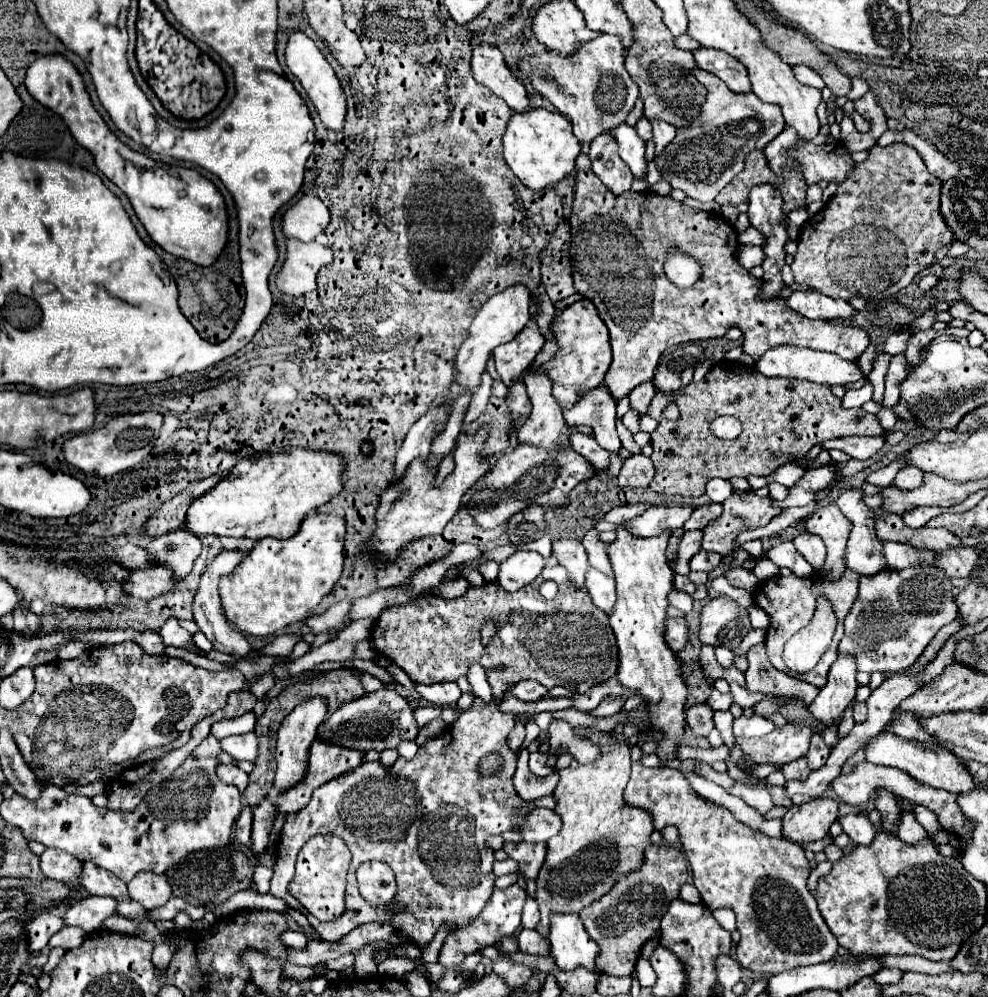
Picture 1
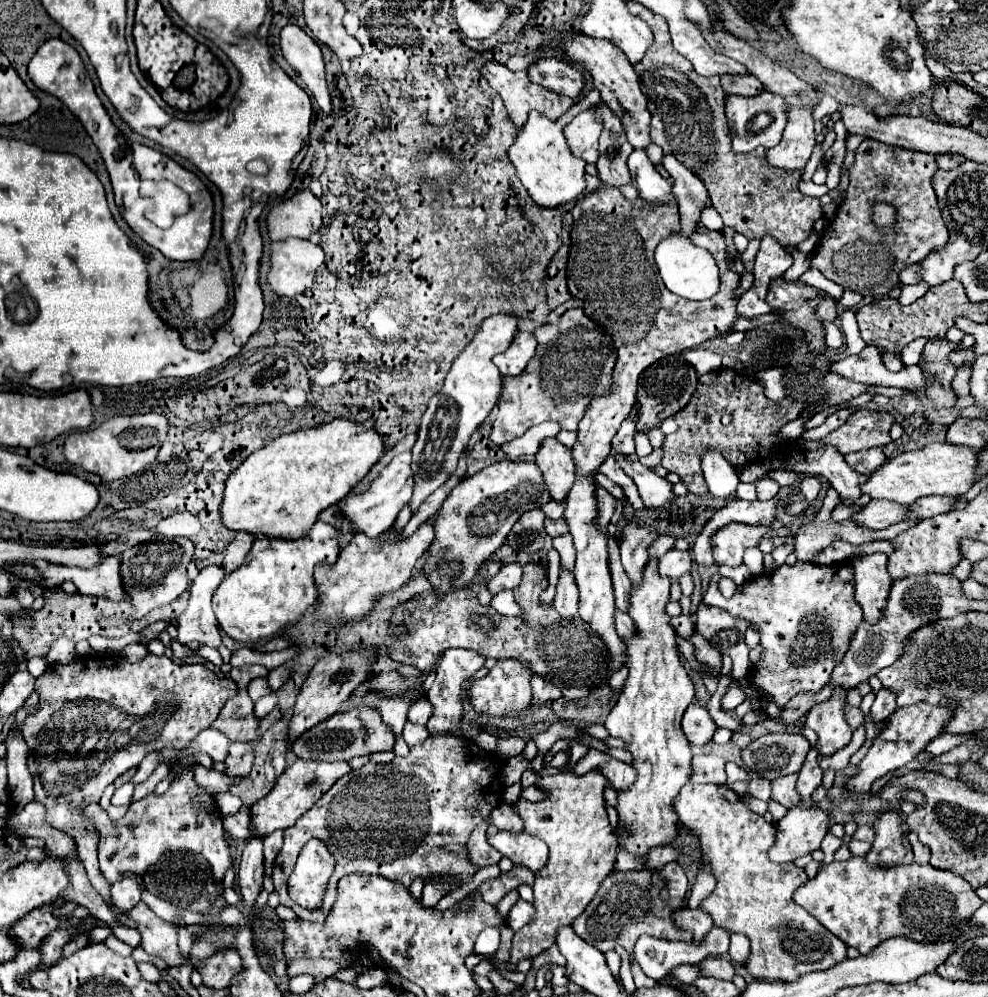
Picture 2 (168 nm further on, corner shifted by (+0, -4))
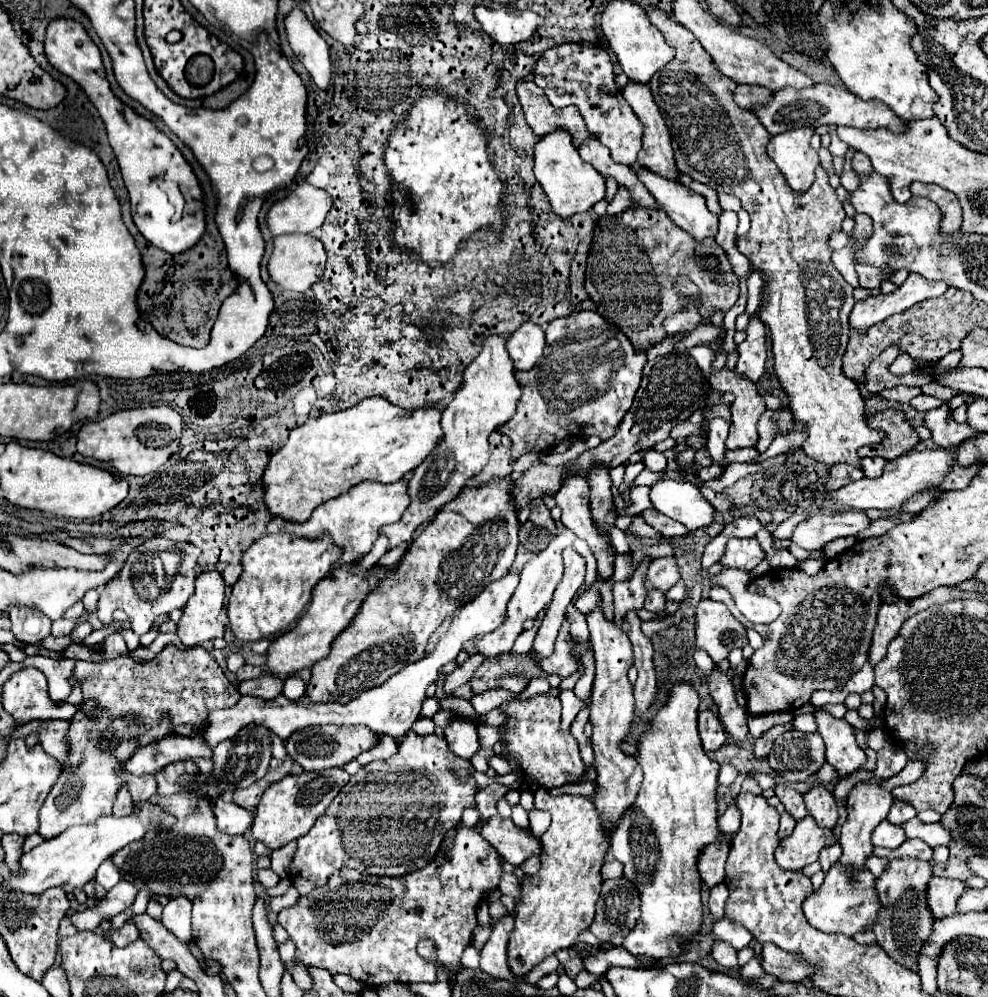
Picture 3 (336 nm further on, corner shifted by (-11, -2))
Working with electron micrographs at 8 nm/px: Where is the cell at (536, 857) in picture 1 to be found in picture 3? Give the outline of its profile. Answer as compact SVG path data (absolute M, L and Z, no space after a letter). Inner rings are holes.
M494 815L482 821L480 835L508 861L514 865L522 865L522 861L530 855L540 855L540 839L530 835L528 831L516 827L512 819L504 819Z

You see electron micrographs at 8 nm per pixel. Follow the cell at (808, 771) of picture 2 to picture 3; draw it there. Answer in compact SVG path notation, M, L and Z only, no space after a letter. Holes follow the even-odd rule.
M816 783L806 795L804 795L804 803L808 813L816 819L816 823L820 827L826 829L834 829L836 821L838 821L838 809L836 809L836 801L834 797L826 791L824 785Z

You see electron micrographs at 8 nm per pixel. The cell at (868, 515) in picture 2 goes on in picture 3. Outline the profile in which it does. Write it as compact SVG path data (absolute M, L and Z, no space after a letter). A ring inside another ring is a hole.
M850 511L850 513L836 513L836 515L822 515L810 513L806 521L802 521L794 531L790 541L806 551L820 551L826 543L834 541L836 537L858 535L870 525L866 513Z

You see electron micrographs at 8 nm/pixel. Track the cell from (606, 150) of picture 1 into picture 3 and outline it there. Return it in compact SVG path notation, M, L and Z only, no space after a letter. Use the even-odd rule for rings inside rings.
M562 43L544 51L534 67L534 83L546 93L554 107L578 107L588 129L598 133L598 141L610 149L614 161L634 165L638 149L642 147L642 123L634 117L614 77L614 65L608 51L580 43Z

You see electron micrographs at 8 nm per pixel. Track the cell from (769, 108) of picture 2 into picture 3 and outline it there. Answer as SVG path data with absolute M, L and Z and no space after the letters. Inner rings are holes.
M826 83L812 85L806 89L782 89L782 93L772 95L772 103L766 109L756 109L756 117L762 121L770 135L778 135L796 127L818 127L818 125L848 125L858 129L878 129L882 125L890 125L890 129L898 129L902 119L894 117L886 105L878 105L878 101L864 101L858 95L850 93L842 87L832 87Z

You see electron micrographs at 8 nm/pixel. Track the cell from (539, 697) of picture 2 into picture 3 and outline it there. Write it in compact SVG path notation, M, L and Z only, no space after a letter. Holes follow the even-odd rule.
M564 619L560 631L558 631L558 637L554 641L554 653L546 659L542 659L540 667L542 671L548 675L548 673L554 673L554 675L560 675L560 677L568 677L572 675L576 669L578 669L578 661L574 657L574 651L570 647L570 625L568 621Z

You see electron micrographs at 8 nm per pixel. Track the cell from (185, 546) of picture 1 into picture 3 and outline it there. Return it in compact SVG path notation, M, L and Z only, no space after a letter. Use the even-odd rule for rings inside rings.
M166 537L146 541L146 545L134 549L120 575L104 585L98 601L98 613L96 613L98 619L104 625L110 625L112 613L116 609L122 609L128 615L130 627L136 635L148 633L156 617L160 617L162 613L170 613L174 609L182 609L188 597L194 593L194 579L196 579L194 569L198 555L200 549L190 543L170 541Z

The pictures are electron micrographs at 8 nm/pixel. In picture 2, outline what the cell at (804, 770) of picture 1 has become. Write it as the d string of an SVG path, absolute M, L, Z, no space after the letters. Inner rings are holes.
M793 773L793 775L783 775L783 777L773 779L771 799L779 801L779 803L785 805L787 809L799 805L799 803L801 803L801 797L799 797L799 791L797 791L795 783L797 783L797 773Z

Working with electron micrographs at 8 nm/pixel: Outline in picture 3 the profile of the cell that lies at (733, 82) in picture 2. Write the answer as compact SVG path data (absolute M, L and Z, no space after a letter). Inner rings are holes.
M738 85L734 91L736 105L746 111L754 111L760 105L768 105L770 97L772 93L766 93L766 89L754 87L754 85Z

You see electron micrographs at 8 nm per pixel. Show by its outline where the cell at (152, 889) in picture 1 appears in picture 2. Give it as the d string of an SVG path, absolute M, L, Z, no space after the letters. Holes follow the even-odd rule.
M123 879L111 885L111 899L121 911L129 911L141 901L141 883L137 879Z

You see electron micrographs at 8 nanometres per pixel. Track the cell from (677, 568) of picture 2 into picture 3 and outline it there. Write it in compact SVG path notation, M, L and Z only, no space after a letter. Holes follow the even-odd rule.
M674 557L654 559L648 565L648 571L646 571L646 577L644 577L646 591L658 589L658 591L666 593L676 583L678 583L678 567L674 565Z

